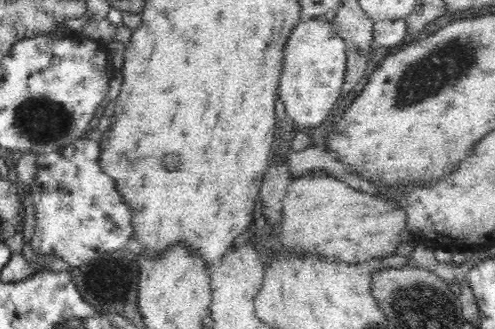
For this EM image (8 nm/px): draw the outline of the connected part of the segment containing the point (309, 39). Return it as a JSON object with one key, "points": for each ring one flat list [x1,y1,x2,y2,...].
{"points":[[324,17,299,22,291,31,282,51,282,73,279,98,285,105,287,118,299,127,316,127,324,121,340,97,345,82,347,51,345,41]]}

